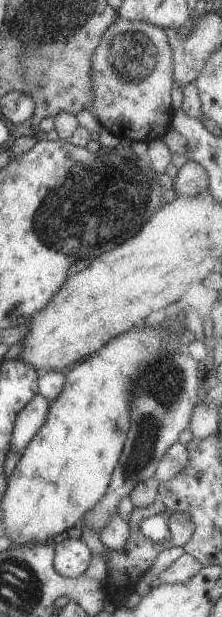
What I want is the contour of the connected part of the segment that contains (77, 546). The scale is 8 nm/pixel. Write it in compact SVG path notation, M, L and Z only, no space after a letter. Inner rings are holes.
M80 538L78 540L61 540L54 545L53 569L63 577L75 578L84 575L91 554L89 548Z

